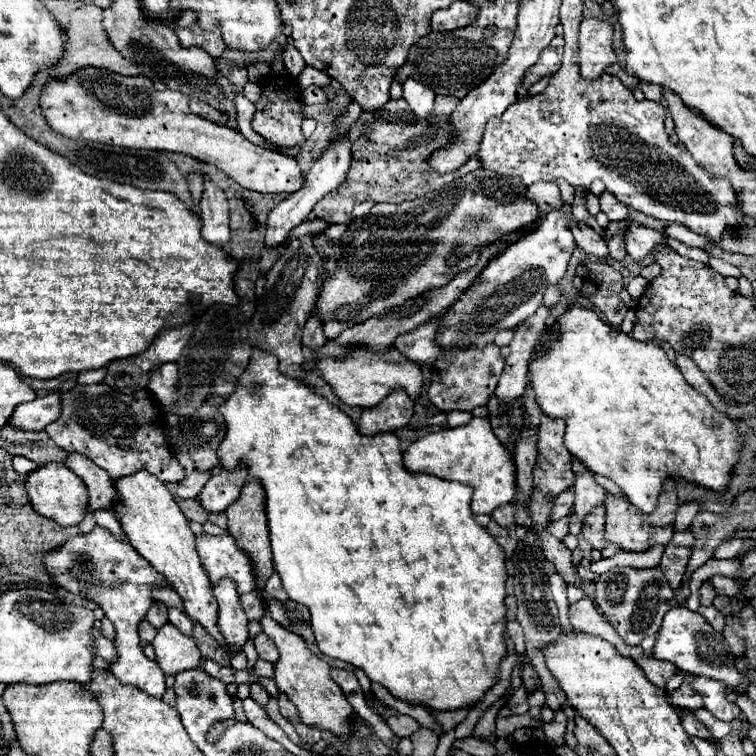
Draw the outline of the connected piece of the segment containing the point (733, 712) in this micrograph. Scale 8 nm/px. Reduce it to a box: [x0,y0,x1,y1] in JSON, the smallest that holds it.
[677,670,741,722]

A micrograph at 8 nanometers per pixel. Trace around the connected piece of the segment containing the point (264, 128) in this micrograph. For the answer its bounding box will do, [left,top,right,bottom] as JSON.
[251,78,305,148]

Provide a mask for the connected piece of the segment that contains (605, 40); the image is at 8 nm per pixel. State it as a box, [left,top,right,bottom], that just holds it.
[579,18,617,80]

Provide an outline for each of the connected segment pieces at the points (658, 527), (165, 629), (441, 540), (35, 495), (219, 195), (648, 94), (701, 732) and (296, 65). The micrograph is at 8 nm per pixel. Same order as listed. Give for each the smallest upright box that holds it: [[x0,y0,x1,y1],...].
[[605,478,677,550],[151,622,201,674],[217,348,505,710],[25,462,89,526],[201,180,231,248],[640,81,663,101],[679,708,711,740],[283,36,306,77]]

